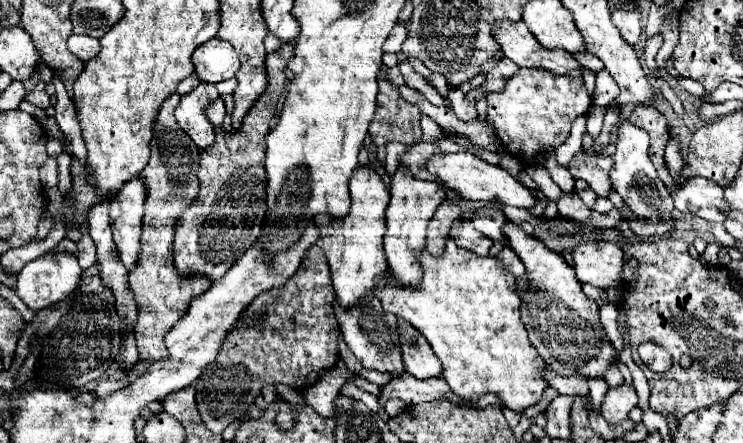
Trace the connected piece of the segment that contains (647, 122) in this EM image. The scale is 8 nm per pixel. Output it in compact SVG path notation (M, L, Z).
M638 104L632 114L630 114L632 124L636 124L638 128L646 130L650 134L650 160L656 166L658 178L666 184L668 190L674 188L674 180L664 164L664 148L670 140L670 130L668 130L668 122L666 116L652 104Z

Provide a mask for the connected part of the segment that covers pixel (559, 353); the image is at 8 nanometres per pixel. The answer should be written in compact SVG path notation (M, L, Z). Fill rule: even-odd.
M512 222L506 224L504 234L510 248L524 262L530 278L528 296L522 296L520 312L532 346L554 372L560 372L560 376L582 374L586 378L604 378L610 366L616 364L616 348L608 340L598 318L598 304L582 292L572 266L568 266L560 254L548 250L540 240ZM568 312L572 312L572 316L568 316Z

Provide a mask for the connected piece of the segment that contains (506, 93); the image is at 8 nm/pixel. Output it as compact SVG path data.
M520 68L502 92L488 94L488 124L506 150L522 162L534 160L538 154L558 148L570 136L570 126L576 116L586 114L592 98L586 92L580 72L556 76L546 70Z

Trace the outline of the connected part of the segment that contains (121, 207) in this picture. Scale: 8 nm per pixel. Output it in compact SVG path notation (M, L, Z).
M140 178L128 180L120 188L118 196L110 200L110 218L114 242L122 264L130 270L140 252L140 234L142 234L142 216L146 202L146 186Z

